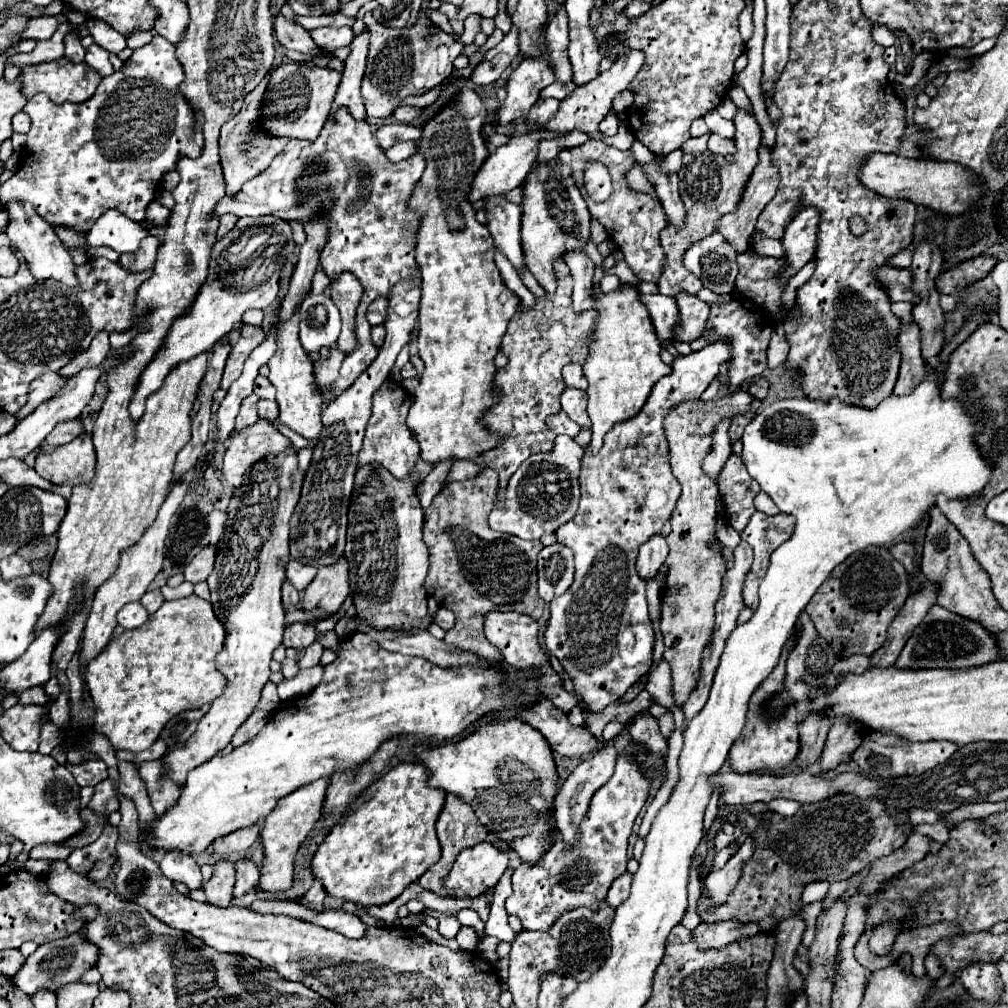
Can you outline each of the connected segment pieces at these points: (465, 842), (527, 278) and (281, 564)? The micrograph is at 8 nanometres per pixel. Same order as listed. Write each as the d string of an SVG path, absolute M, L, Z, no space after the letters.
M447 793L445 805L443 805L441 815L437 819L437 837L439 837L439 843L441 843L441 859L419 879L419 885L437 893L437 895L443 895L443 879L447 877L447 871L451 871L451 867L455 863L455 857L459 855L459 851L463 851L467 847L473 847L475 843L485 841L487 839L487 829L479 823L479 819L475 819L473 809L463 799L459 799L453 793Z
M527 268L520 270L520 278L523 284L536 296L543 297L545 295L545 290L539 285L537 280L529 272Z
M289 447L285 453L279 455L267 455L267 459L259 459L251 471L247 471L241 487L233 491L231 503L227 507L227 525L225 531L217 543L217 557L215 557L215 569L207 577L209 589L211 589L211 605L219 621L225 623L225 643L223 649L215 657L215 667L225 675L227 685L221 697L217 697L211 703L211 709L207 715L199 721L197 731L187 739L183 747L175 747L171 753L163 757L163 763L167 765L167 777L177 781L179 785L185 783L187 773L195 765L203 765L211 757L215 757L221 749L225 749L231 743L231 737L235 731L243 725L243 721L253 713L263 685L269 681L269 663L273 659L273 651L283 641L283 625L285 625L285 609L281 605L281 585L285 581L285 565L289 561L289 519L295 511L295 505L301 495L305 473L297 469L297 449Z

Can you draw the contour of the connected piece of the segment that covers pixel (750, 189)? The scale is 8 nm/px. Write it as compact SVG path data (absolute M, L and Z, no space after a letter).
M759 147L759 163L757 163L751 179L747 181L747 191L743 191L743 199L739 201L739 207L731 215L723 215L723 219L719 219L719 227L715 227L715 231L721 233L723 239L727 243L731 243L731 247L735 247L737 253L745 253L749 249L757 217L763 211L763 207L773 199L777 185L779 185L779 169L771 163L771 151L765 147Z

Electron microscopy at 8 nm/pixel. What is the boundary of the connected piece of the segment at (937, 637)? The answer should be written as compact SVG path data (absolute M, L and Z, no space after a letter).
M933 605L921 625L913 631L911 639L903 647L895 667L903 669L927 669L927 667L943 667L943 669L967 669L983 663L991 663L1001 659L995 639L983 629L979 623L959 617L939 605Z

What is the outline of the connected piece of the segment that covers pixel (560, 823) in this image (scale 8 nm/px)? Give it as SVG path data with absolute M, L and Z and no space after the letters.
M613 737L605 743L605 747L601 751L597 751L593 755L593 759L587 759L581 765L577 765L575 771L567 777L567 781L557 791L557 797L555 797L555 803L553 803L553 811L555 811L553 817L555 817L557 829L563 833L567 843L575 843L579 839L579 823L587 813L589 801L591 801L593 793L599 787L603 787L607 783L607 779L611 779L611 775L615 773L615 761L617 761L617 749L615 749L615 737Z

